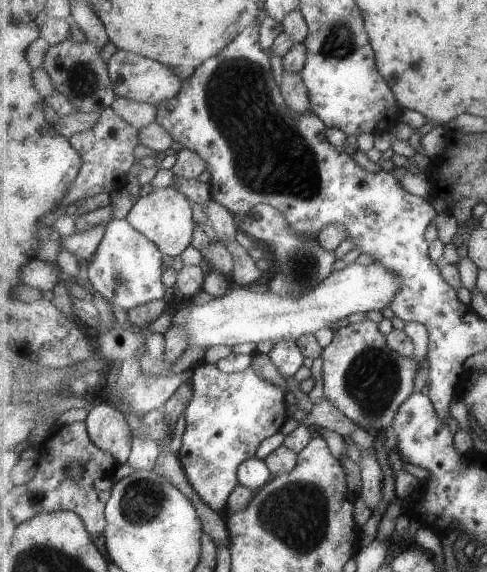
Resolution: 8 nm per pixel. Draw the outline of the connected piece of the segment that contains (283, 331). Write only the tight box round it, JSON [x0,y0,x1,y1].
[164,261,402,349]

